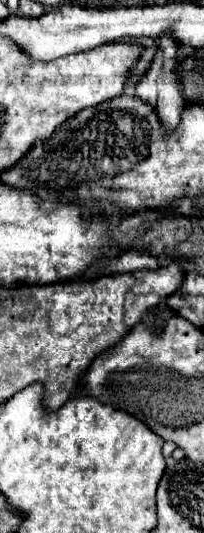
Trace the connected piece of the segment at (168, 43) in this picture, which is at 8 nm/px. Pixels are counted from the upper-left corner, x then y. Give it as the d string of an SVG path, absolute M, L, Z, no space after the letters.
M169 32L161 34L159 50L151 64L151 70L135 88L135 96L159 112L159 118L167 130L179 124L179 114L185 104L181 96L181 80L177 80L177 46L179 44L173 42L173 36Z

